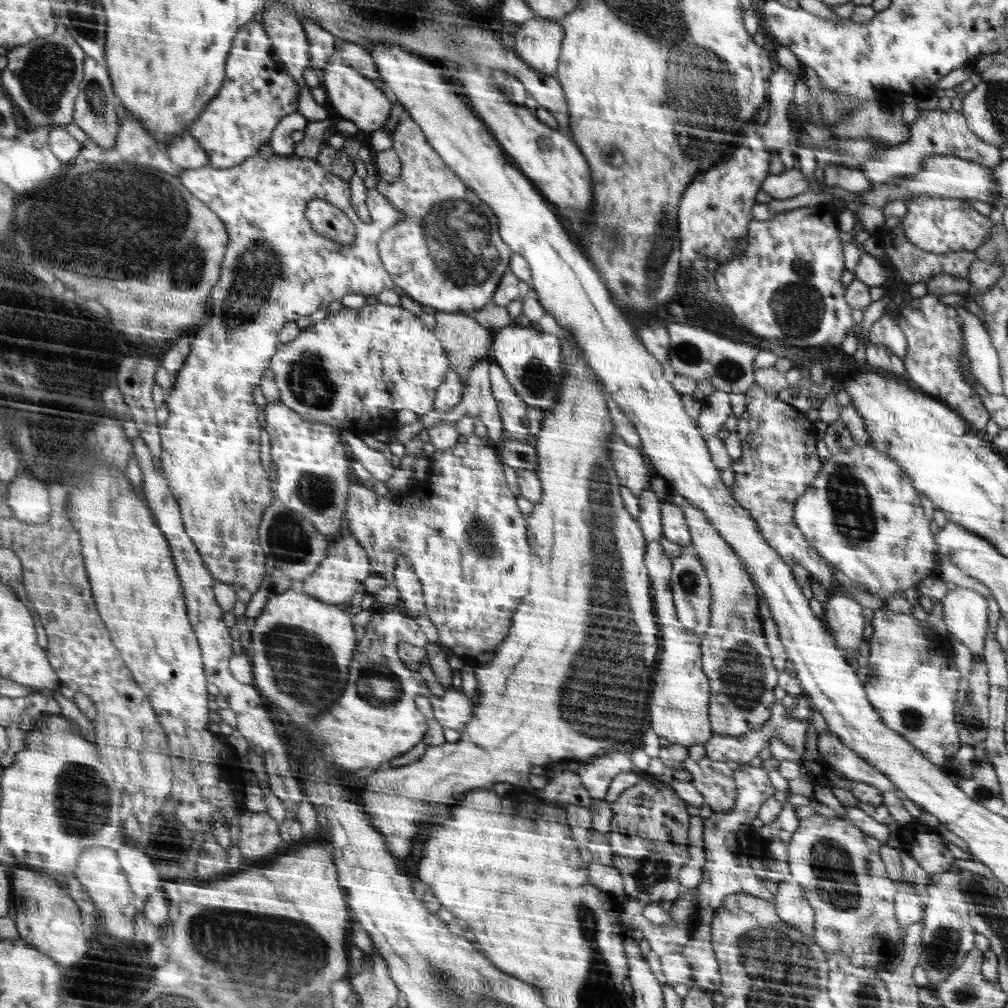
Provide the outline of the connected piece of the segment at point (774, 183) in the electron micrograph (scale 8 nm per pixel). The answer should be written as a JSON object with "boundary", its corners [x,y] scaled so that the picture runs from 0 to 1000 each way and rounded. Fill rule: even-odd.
{"boundary":[[[779,168],[774,173],[765,173],[758,181],[756,188],[762,190],[767,197],[781,197],[792,194],[804,188],[802,176],[796,169]]]}

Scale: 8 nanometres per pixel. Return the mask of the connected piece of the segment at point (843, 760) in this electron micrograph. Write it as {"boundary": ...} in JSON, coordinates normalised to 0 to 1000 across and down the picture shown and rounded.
{"boundary":[[[816,725],[812,730],[814,757],[846,775],[853,775],[872,782],[875,786],[887,786],[890,780],[871,761],[859,756],[847,743],[838,739],[830,728]]]}

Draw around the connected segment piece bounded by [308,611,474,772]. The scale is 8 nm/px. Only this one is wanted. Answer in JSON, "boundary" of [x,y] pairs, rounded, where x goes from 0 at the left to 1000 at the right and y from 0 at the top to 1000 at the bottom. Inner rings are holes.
{"boundary":[[[381,607],[381,609],[369,610],[367,617],[363,620],[363,626],[359,633],[359,639],[355,639],[355,651],[351,652],[351,663],[347,667],[347,683],[339,688],[339,692],[327,700],[323,706],[315,708],[313,714],[306,720],[308,732],[317,732],[313,738],[329,748],[329,756],[339,762],[339,766],[359,766],[359,762],[379,762],[379,758],[387,758],[387,754],[395,754],[395,750],[403,750],[403,746],[411,746],[423,730],[427,730],[427,714],[423,714],[423,706],[415,702],[415,690],[425,692],[429,699],[429,706],[439,722],[457,725],[468,712],[469,695],[454,685],[448,683],[441,687],[440,690],[433,691],[428,688],[424,677],[420,671],[407,664],[398,652],[395,651],[394,642],[398,638],[411,639],[412,642],[421,642],[426,637],[415,619],[397,609],[397,607]]]}

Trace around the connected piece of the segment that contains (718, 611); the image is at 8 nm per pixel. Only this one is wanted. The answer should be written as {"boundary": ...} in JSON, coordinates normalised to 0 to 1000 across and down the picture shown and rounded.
{"boundary":[[[668,494],[679,505],[687,532],[685,541],[699,562],[706,581],[706,618],[700,630],[694,633],[696,655],[700,655],[700,671],[708,675],[708,694],[703,694],[703,713],[708,714],[708,728],[740,729],[762,717],[771,697],[768,682],[772,667],[766,661],[764,645],[756,627],[752,589],[729,545],[704,520],[699,508],[679,494]]]}

